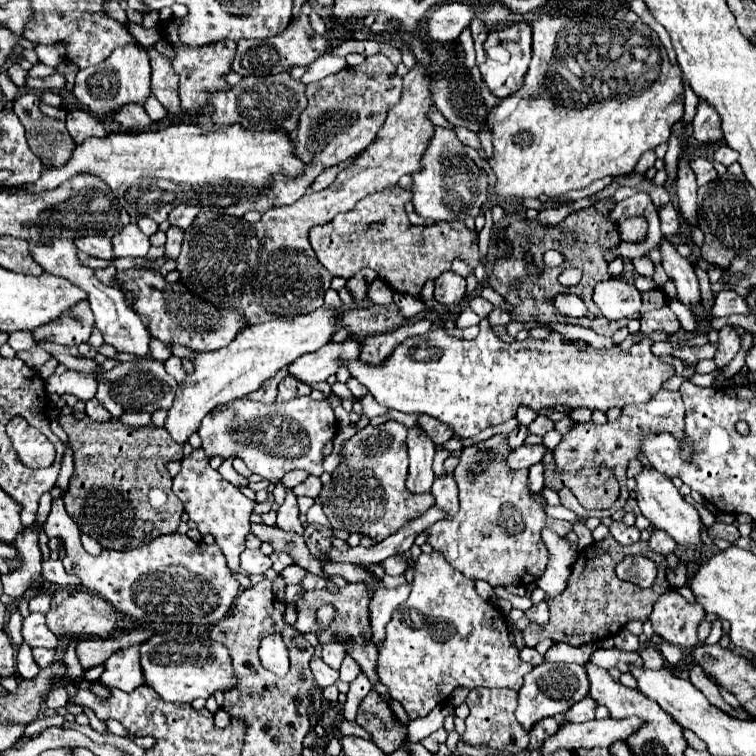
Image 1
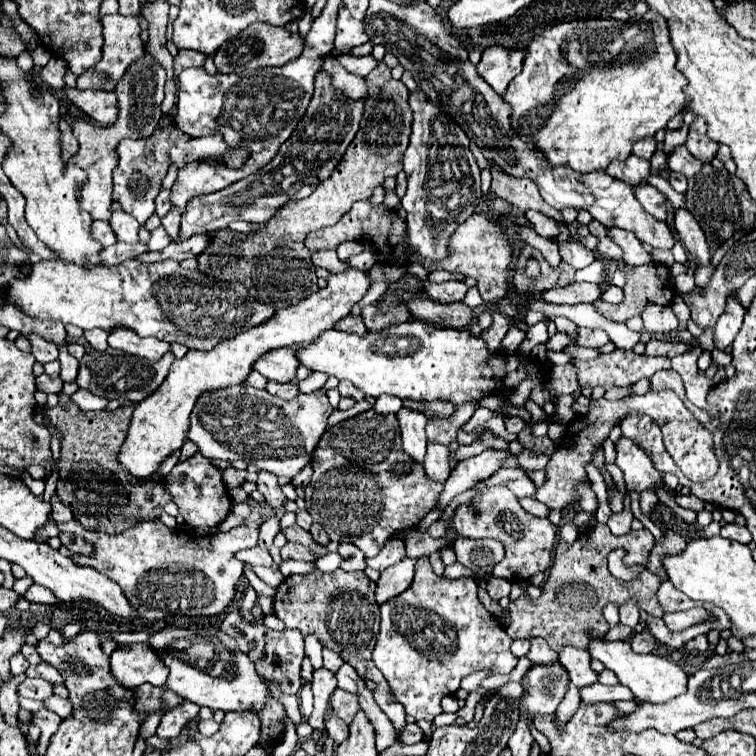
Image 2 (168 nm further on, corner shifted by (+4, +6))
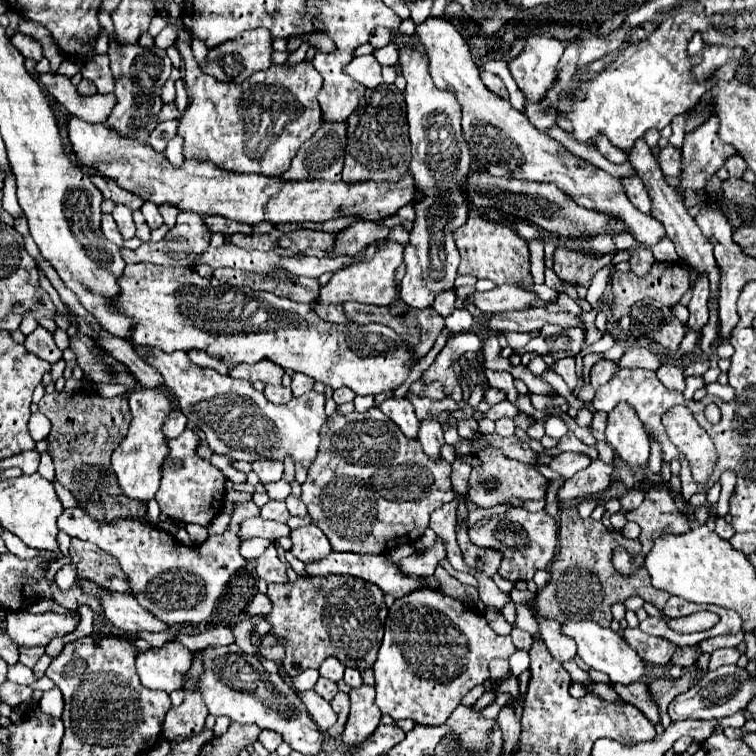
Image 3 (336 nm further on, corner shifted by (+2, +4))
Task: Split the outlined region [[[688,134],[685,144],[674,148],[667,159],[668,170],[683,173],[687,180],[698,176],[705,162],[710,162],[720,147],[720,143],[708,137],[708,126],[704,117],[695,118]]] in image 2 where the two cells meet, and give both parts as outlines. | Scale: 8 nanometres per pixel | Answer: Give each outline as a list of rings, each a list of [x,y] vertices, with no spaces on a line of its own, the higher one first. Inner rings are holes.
[[[704,117],[695,118],[689,127],[688,134],[685,147],[694,157],[698,157],[704,162],[710,162],[716,156],[720,143],[708,137],[708,126]]]
[[[684,145],[677,146],[668,154],[668,170],[670,172],[683,173],[687,180],[698,176],[705,165],[698,157],[694,157]]]

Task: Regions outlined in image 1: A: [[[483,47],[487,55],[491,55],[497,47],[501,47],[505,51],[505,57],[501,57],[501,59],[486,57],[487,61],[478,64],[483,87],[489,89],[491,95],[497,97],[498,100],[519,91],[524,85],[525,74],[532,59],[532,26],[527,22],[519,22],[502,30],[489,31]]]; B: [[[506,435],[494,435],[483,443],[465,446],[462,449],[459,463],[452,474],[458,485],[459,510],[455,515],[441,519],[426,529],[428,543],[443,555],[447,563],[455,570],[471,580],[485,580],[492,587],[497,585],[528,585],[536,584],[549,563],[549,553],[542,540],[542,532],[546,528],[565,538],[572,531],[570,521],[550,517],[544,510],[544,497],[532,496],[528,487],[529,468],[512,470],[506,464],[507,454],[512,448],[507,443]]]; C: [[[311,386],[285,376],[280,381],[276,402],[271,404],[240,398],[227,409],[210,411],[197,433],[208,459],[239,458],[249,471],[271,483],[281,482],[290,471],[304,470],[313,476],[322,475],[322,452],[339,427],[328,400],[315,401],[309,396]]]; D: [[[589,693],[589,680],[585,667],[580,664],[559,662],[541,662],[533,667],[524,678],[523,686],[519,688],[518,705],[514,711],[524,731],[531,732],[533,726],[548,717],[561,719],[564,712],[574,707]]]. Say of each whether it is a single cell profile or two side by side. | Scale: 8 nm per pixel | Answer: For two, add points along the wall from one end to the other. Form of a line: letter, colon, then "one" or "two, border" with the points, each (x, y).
A: one
B: one
C: two, border (308, 396), (295, 396), (282, 402), (276, 402)
D: one

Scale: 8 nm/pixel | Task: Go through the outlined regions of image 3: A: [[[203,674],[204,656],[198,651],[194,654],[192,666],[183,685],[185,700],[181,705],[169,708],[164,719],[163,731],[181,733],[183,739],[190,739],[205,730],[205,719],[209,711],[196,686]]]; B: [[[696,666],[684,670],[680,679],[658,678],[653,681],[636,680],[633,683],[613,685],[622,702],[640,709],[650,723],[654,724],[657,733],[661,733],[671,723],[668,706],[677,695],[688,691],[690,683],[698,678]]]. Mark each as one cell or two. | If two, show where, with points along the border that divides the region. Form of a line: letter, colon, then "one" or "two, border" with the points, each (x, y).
A: one
B: two, border (649, 682), (649, 694), (657, 703), (660, 714), (659, 722), (654, 724)

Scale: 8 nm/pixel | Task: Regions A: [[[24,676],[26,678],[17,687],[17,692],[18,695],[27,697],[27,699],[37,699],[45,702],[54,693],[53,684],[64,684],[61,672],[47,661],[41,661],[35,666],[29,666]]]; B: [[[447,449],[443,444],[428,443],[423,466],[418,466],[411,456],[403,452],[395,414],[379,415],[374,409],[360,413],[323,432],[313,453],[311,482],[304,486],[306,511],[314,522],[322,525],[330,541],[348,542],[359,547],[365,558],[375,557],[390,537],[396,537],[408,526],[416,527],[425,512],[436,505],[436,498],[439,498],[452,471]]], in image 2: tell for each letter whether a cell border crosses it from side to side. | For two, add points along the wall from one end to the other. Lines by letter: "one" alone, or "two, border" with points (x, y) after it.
A: two, border (26, 678), (39, 677), (48, 680), (52, 684)
B: two, border (422, 466), (423, 472), (428, 479), (443, 484)

